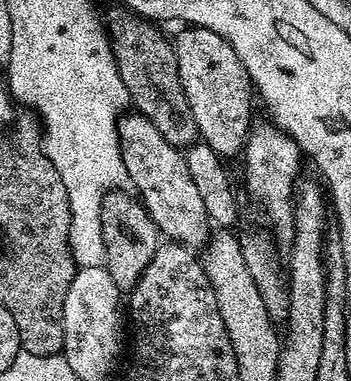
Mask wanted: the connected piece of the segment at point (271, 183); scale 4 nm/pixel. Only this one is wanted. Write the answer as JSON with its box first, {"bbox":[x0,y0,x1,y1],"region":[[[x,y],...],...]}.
{"bbox":[244,121,302,244],"region":[[[257,121],[253,125],[248,132],[248,141],[244,143],[244,186],[248,189],[249,196],[264,209],[264,214],[272,225],[271,233],[275,241],[288,244],[294,236],[292,203],[296,196],[298,179],[301,177],[299,174],[302,155],[298,144],[290,135],[285,134],[278,126],[264,122]]]}

